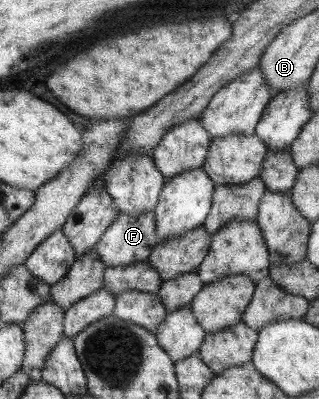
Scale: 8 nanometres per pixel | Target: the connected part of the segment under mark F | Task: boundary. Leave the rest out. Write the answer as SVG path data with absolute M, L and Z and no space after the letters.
M153 210L136 215L117 212L93 249L105 267L136 265L136 262L147 261L150 250L157 244L158 237L155 231Z

